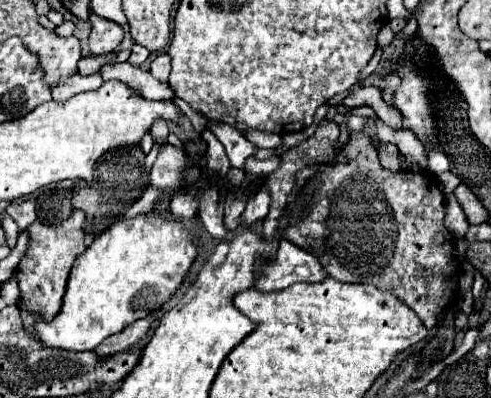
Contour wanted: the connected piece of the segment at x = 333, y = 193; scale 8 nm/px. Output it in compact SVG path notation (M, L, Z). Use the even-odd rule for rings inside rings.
M367 116L363 130L349 130L349 142L345 142L345 144L339 142L339 132L341 132L341 128L339 128L339 124L337 124L335 120L323 118L323 120L319 122L319 126L315 128L315 134L309 136L309 138L307 138L305 142L301 142L299 146L295 146L295 148L283 152L283 154L279 156L279 158L281 158L279 168L277 168L275 172L271 172L269 176L263 178L261 188L263 188L263 190L269 190L269 196L271 196L269 214L267 214L267 218L263 220L263 238L265 238L265 240L285 238L285 240L293 242L293 244L299 246L301 250L305 250L305 252L317 256L319 262L321 262L321 266L323 266L323 270L325 270L331 278L335 278L335 280L339 280L339 282L367 282L367 284L377 286L379 290L385 290L385 292L393 294L393 296L395 296L397 300L401 300L405 306L409 306L411 310L415 310L415 314L419 316L419 320L421 320L427 328L433 328L433 326L437 324L437 316L439 316L439 314L443 312L443 308L449 304L449 300L451 300L451 296L453 296L453 292L455 292L455 288L457 288L457 278L459 278L459 264L453 262L453 256L451 256L451 252L453 252L453 236L451 236L451 232L443 226L443 218L445 218L445 194L443 194L443 190L441 190L437 178L421 176L419 172L411 172L411 170L391 172L391 170L387 170L387 168L381 166L381 162L379 162L379 152L377 152L377 146L375 146L375 142L381 144L381 140L377 138L377 122L375 122L375 118L369 118L369 116ZM305 166L317 168L317 174L315 174L313 178L309 178L309 182L307 182L303 188L299 188L299 194L295 196L295 200L289 200L291 192L293 192L295 186L297 186L297 184L295 184L295 174L297 174L299 170L303 170ZM285 214L289 216L289 218L287 218L287 226L281 228L281 218L283 218Z

